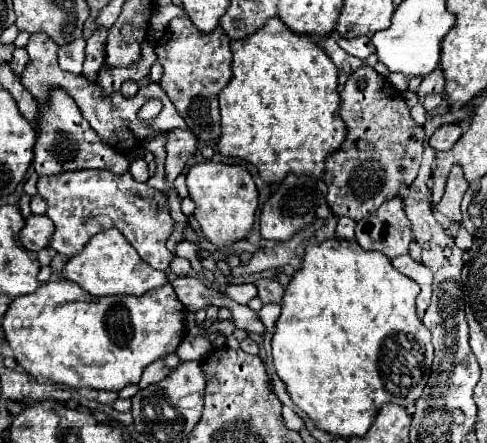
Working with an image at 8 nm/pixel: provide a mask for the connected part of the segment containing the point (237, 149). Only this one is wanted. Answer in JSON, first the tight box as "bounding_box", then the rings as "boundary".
{"bounding_box":[217,17,345,183],"boundary":[[[271,17],[269,23],[259,29],[257,33],[241,39],[241,41],[231,41],[231,51],[233,51],[233,79],[229,81],[229,85],[219,93],[219,109],[221,109],[221,137],[217,143],[217,149],[221,155],[225,157],[241,157],[247,159],[249,163],[253,163],[261,175],[263,181],[267,183],[279,183],[285,179],[287,173],[311,173],[313,177],[321,177],[323,169],[325,169],[325,157],[327,153],[339,149],[339,145],[345,139],[345,125],[343,119],[339,117],[339,93],[337,93],[337,67],[333,65],[333,61],[325,55],[325,51],[321,47],[317,47],[307,35],[299,35],[293,33],[287,25],[281,23],[279,17]]]}

